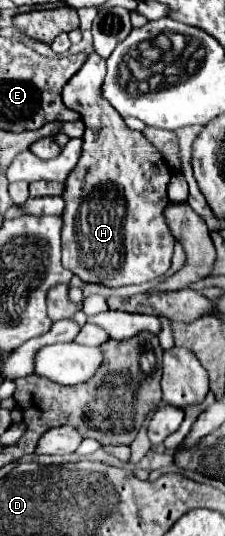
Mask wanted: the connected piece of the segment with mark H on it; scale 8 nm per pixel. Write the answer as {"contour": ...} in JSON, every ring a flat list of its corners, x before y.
{"contour":[[89,53,85,65,63,87,63,103,77,111,85,123,83,155,77,167,65,181,63,191,63,267,79,275,83,281,101,283,109,287,147,283,167,273,171,267,173,243,167,223,163,221,163,209,169,203,167,183,171,169,163,161,161,153,143,137,125,125,119,113,101,97,101,85,105,79,105,61,97,53]]}

